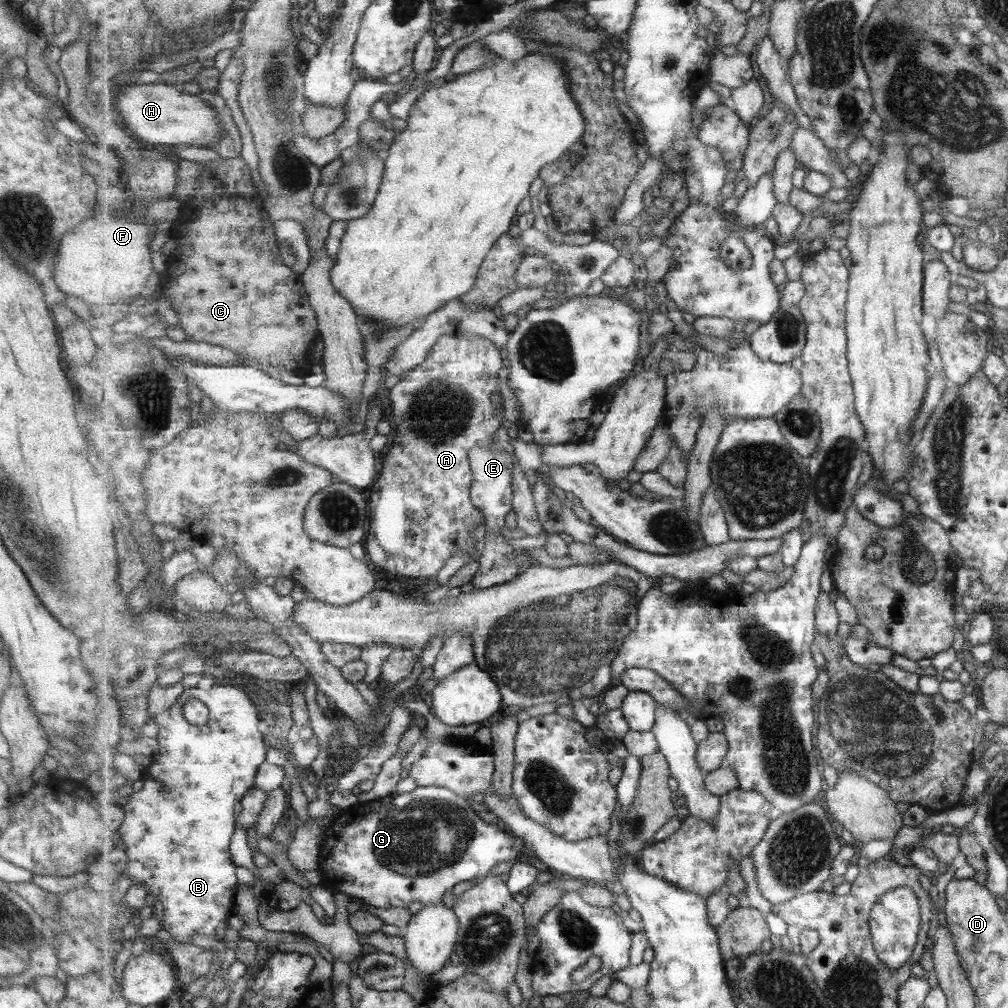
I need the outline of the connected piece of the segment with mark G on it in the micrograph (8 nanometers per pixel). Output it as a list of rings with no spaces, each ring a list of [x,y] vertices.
[[[417,786],[408,793],[391,794],[385,796],[384,799],[379,799],[372,803],[360,803],[359,806],[351,806],[348,809],[341,810],[341,813],[328,826],[321,846],[319,871],[321,872],[321,883],[323,886],[327,886],[335,892],[345,894],[350,899],[356,899],[361,903],[375,906],[375,908],[409,908],[411,902],[420,902],[424,906],[439,904],[443,902],[445,891],[451,892],[459,882],[469,882],[469,880],[475,880],[475,878],[487,878],[490,876],[489,872],[495,866],[499,866],[503,862],[515,865],[519,862],[519,858],[523,858],[523,856],[529,853],[525,853],[525,850],[529,849],[527,841],[518,837],[510,830],[501,830],[498,826],[493,826],[485,822],[485,820],[481,820],[479,815],[477,816],[477,813],[473,810],[473,806],[469,806],[469,801],[465,800],[465,797],[448,788],[438,786]]]

